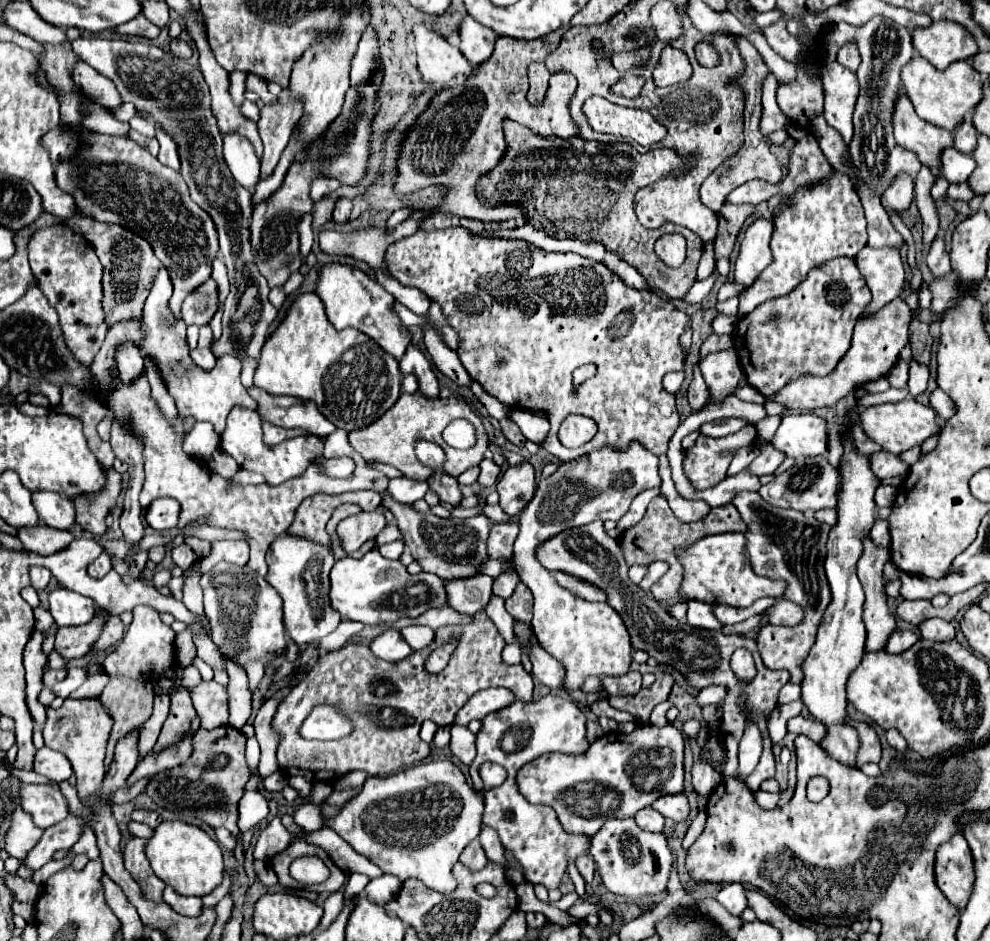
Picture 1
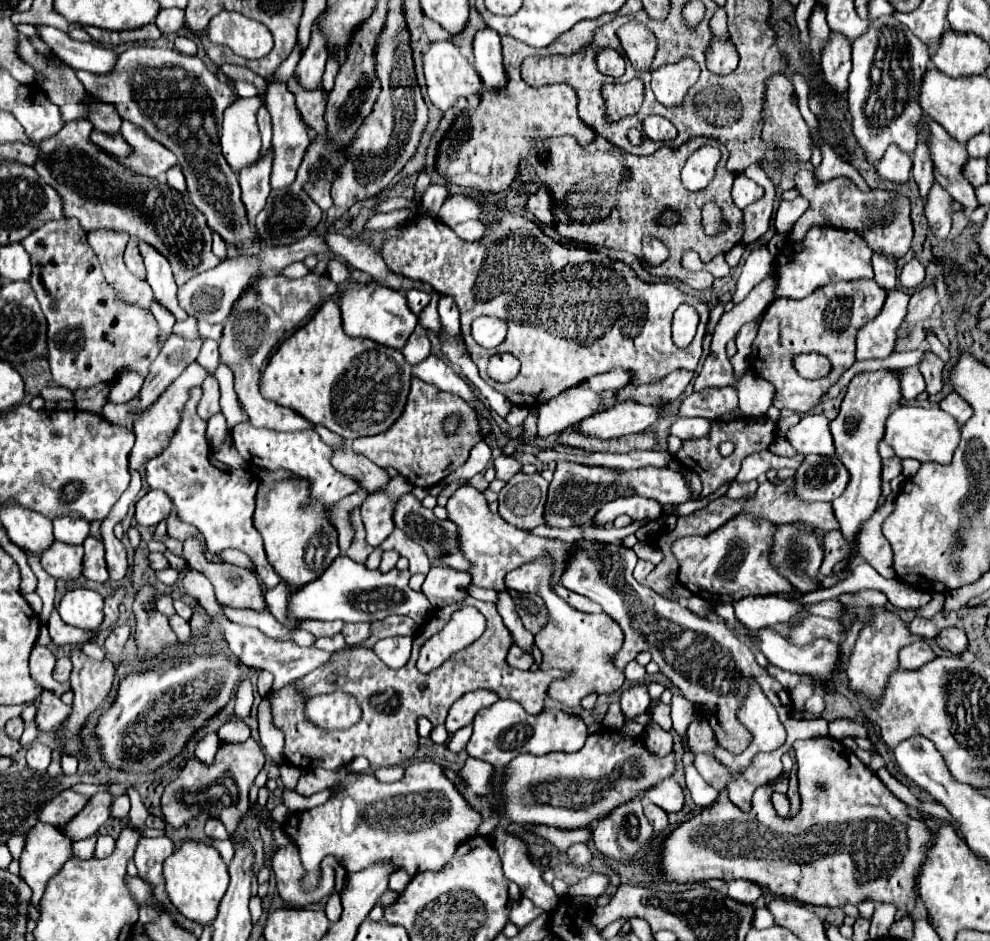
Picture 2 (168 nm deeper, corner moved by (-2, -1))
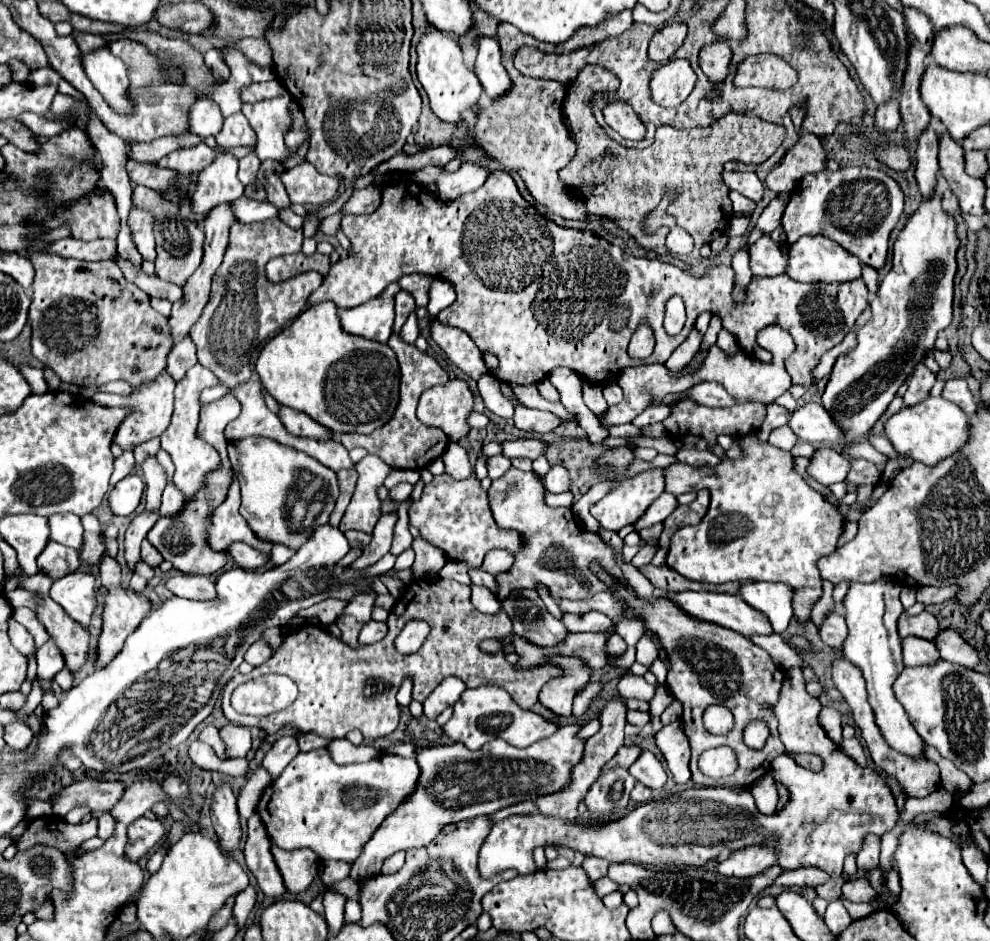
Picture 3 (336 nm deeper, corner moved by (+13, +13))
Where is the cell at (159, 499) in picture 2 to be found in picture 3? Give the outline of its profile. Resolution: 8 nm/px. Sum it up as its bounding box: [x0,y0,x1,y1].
[108,475,144,515]

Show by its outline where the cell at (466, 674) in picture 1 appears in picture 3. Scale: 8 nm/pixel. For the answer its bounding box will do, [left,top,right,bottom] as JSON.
[222,579,562,741]

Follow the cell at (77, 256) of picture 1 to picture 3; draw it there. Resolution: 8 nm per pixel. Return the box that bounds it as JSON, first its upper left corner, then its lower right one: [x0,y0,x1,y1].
[28,247,172,389]

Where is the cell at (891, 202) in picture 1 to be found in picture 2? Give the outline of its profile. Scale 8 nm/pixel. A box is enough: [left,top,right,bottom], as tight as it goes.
[877,147,911,183]

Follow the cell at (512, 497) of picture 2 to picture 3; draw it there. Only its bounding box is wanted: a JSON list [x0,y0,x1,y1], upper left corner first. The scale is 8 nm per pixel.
[488,469,628,601]

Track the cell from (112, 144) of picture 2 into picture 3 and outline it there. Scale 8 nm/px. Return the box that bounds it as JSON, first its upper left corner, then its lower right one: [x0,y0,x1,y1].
[14,113,72,137]

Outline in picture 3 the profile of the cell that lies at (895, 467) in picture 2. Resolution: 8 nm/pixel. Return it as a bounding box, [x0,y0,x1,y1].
[846,459,880,487]

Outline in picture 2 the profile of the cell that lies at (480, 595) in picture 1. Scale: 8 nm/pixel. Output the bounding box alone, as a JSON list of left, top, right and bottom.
[421,565,471,609]

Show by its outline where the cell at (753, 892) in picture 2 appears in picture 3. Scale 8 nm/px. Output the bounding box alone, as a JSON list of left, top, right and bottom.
[718,845,778,877]

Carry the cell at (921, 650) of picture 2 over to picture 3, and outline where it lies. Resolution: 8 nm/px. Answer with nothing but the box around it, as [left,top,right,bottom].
[902,637,940,667]

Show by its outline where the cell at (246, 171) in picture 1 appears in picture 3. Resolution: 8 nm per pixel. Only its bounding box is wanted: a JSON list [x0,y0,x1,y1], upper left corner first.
[188,101,224,139]

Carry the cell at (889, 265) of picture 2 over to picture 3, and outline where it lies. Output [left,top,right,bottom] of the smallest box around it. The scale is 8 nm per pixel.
[862,265,878,293]

